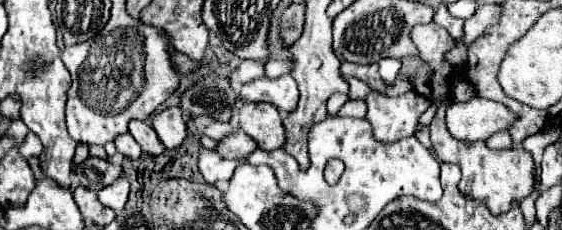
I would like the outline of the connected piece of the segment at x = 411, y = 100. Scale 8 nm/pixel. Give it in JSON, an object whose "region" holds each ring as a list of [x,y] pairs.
{"region":[[[414,91],[398,97],[370,93],[366,97],[366,105],[366,121],[372,125],[374,139],[380,143],[394,143],[414,135],[418,119],[430,107],[430,101]]]}

